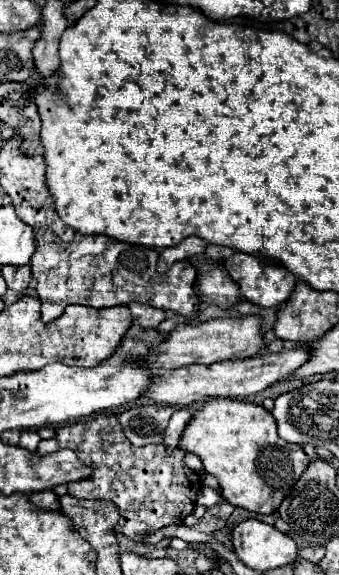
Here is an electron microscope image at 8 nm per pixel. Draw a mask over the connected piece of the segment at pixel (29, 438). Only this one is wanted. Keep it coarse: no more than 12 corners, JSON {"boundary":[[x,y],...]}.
{"boundary":[[22,431],[20,447],[34,453],[40,437],[36,431]]}

